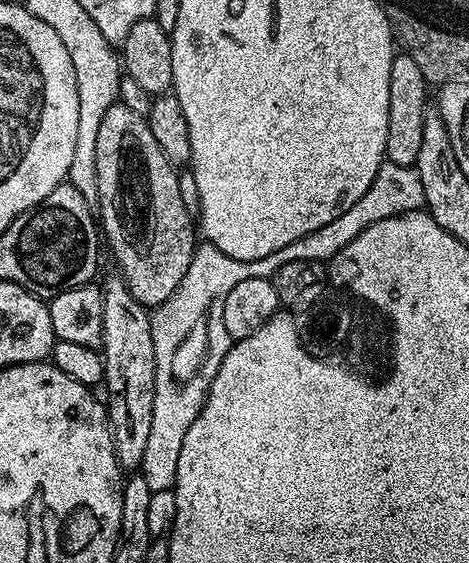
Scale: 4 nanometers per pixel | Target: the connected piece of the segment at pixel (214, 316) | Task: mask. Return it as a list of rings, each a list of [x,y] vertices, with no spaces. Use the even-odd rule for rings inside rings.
[[[388,160],[382,162],[375,180],[371,180],[371,188],[343,212],[343,216],[335,216],[331,224],[323,224],[323,228],[315,228],[307,236],[295,240],[295,244],[287,244],[279,252],[271,252],[271,256],[263,256],[259,260],[235,260],[235,256],[227,256],[219,252],[210,242],[202,241],[196,247],[191,256],[191,264],[187,268],[187,273],[183,275],[183,280],[179,280],[179,288],[165,301],[162,306],[156,307],[149,315],[149,323],[153,329],[153,343],[155,344],[155,408],[151,412],[151,433],[147,439],[147,448],[143,451],[140,473],[146,478],[147,484],[152,492],[163,492],[172,490],[175,484],[175,472],[179,472],[179,451],[183,448],[183,436],[187,436],[187,428],[195,424],[195,416],[205,407],[205,401],[209,395],[211,384],[219,372],[219,364],[223,364],[223,356],[227,356],[231,345],[231,339],[227,332],[227,324],[223,324],[223,304],[227,300],[227,295],[235,284],[240,284],[243,280],[252,278],[272,279],[283,264],[291,260],[311,260],[319,262],[328,260],[337,255],[363,228],[375,224],[379,220],[387,220],[396,214],[406,214],[412,210],[419,210],[424,207],[425,197],[423,196],[423,180],[419,180],[416,169],[412,166],[395,164]]]

